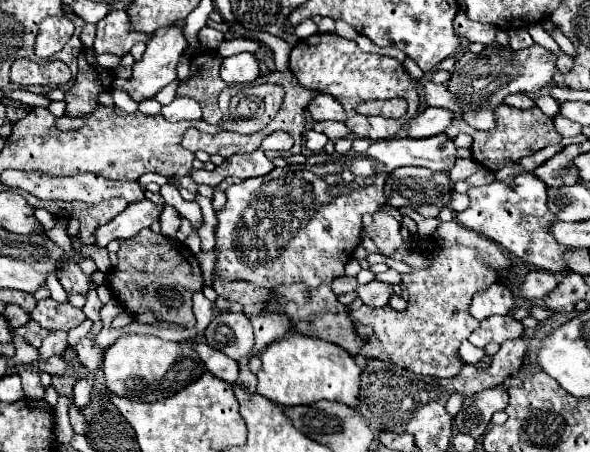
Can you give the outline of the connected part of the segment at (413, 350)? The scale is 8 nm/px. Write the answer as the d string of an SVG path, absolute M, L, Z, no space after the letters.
M465 245L437 247L425 251L425 255L429 267L411 267L411 273L401 275L409 295L405 311L397 311L391 305L377 309L363 305L357 311L349 311L349 317L363 339L359 351L363 359L389 361L417 375L455 377L465 367L459 357L459 345L479 327L479 321L469 315L469 303L479 289L495 283L497 271L479 257L477 249Z

